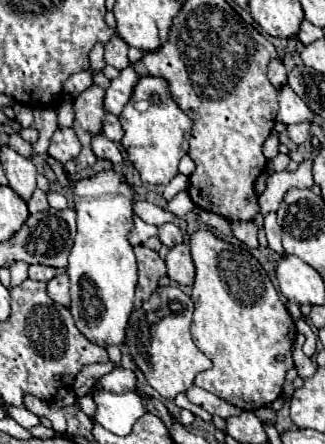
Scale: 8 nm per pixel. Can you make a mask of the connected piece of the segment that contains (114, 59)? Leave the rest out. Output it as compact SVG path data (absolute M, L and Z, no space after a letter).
M113 36L105 46L105 62L117 70L125 70L131 62L127 58L129 46L121 40L121 36Z

